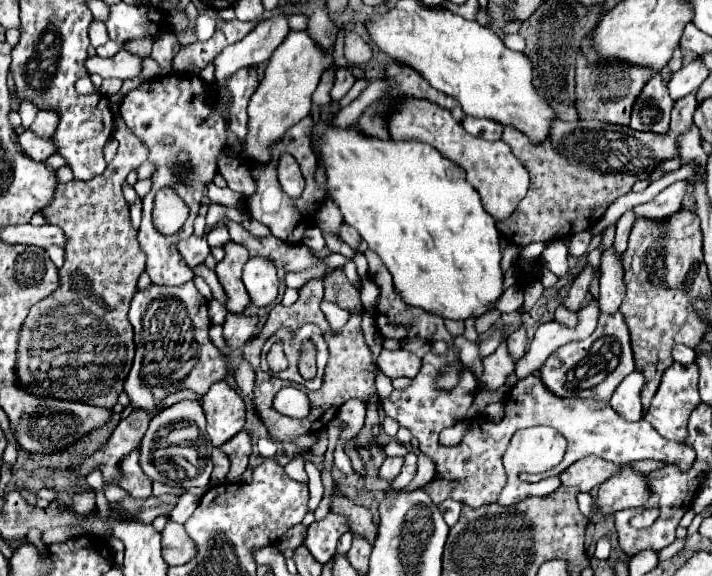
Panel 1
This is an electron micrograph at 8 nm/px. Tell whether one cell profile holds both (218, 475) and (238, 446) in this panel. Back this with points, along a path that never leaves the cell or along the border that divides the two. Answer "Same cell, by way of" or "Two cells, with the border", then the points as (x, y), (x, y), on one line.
Two cells, with the border (219, 447), (219, 449), (221, 451), (224, 451), (224, 454), (228, 456), (231, 462), (231, 468), (228, 472), (228, 475), (226, 476), (226, 481)

